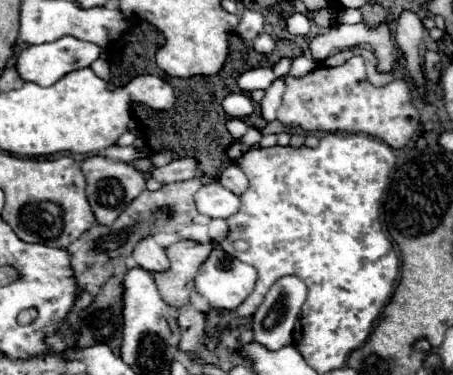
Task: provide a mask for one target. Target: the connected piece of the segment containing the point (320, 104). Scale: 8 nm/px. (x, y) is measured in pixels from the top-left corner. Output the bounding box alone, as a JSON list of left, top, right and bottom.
[277,56,419,148]

